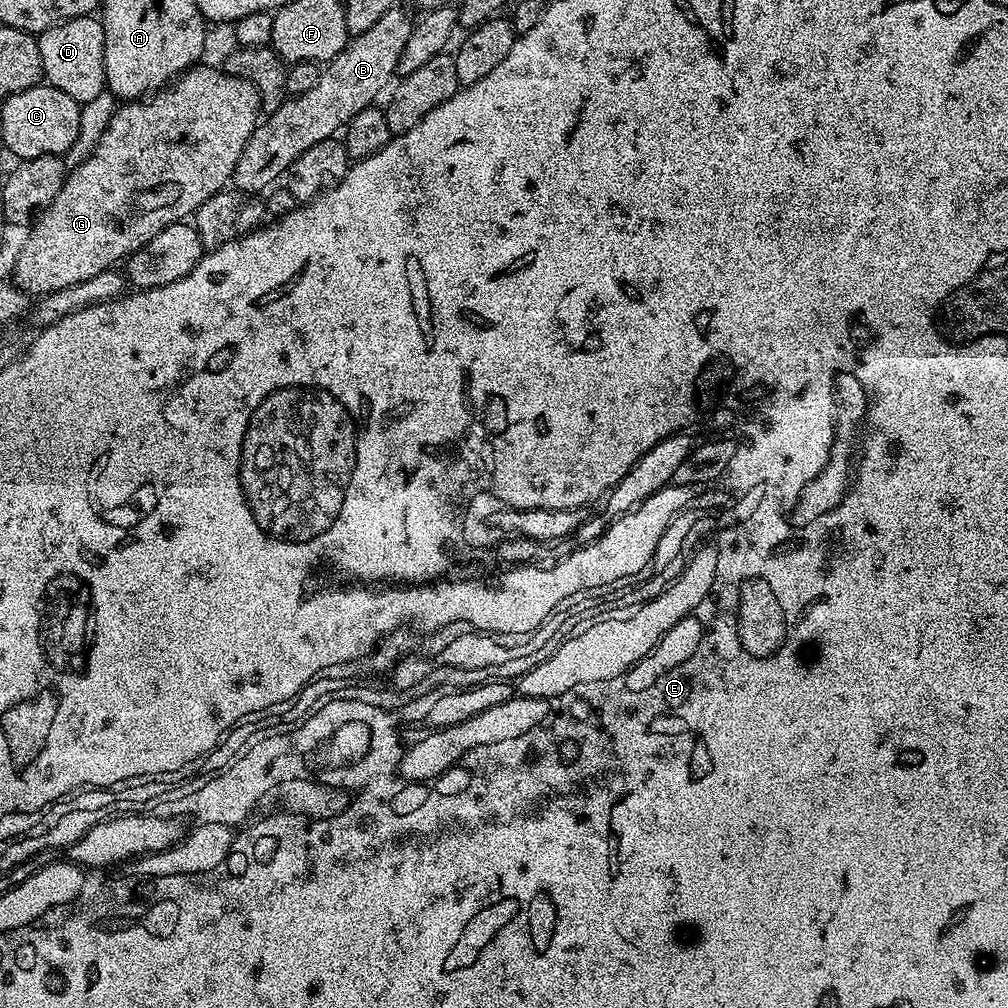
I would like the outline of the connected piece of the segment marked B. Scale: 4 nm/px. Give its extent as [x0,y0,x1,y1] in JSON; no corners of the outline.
[231,8,413,194]

